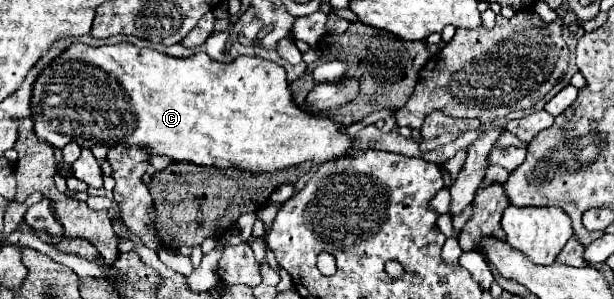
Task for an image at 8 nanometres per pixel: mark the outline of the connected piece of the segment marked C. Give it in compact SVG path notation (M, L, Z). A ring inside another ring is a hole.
M73 43L61 57L57 57L35 81L33 87L33 101L31 101L31 111L33 111L33 121L35 121L35 133L37 137L49 141L53 147L63 147L69 141L77 141L81 147L95 147L95 145L139 145L143 149L149 149L151 155L167 155L173 161L185 161L185 163L195 163L203 167L217 167L217 169L229 169L237 167L243 171L253 171L253 173L271 173L277 169L287 169L293 165L299 165L303 161L313 161L313 163L325 163L333 161L339 157L347 157L347 149L353 145L357 137L347 135L347 127L335 123L331 117L319 117L303 107L299 107L293 101L293 95L289 91L289 83L285 81L285 71L267 59L261 57L237 57L233 63L217 63L205 53L195 53L193 57L169 57L153 49L137 49L129 43L119 43L119 45L105 45L105 47L89 47L83 43Z

